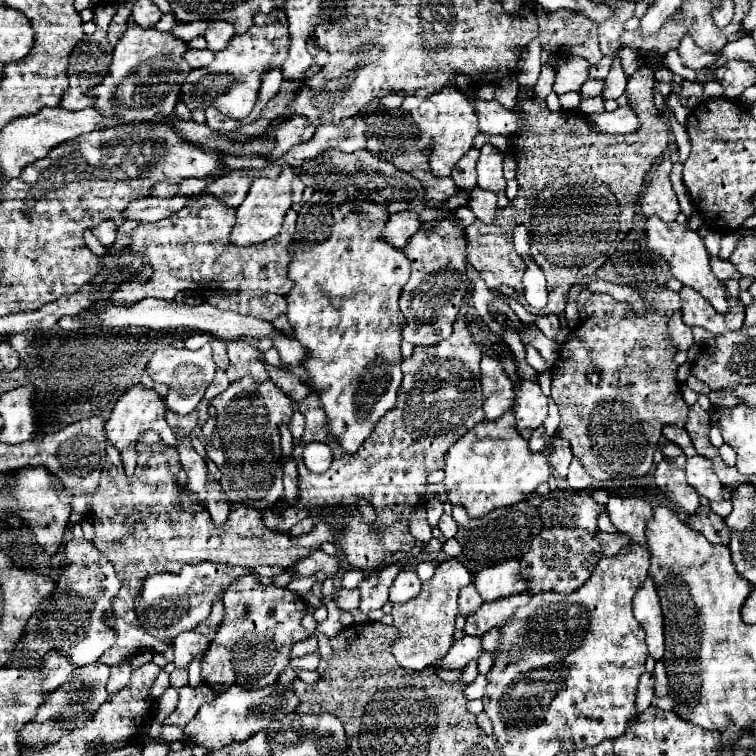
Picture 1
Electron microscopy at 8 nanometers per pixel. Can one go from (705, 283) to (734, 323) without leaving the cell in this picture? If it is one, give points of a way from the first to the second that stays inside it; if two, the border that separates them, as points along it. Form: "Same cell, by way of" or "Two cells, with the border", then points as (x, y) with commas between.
Two cells, with the border (684, 286), (695, 289), (697, 293), (700, 293), (709, 301), (715, 308), (715, 311), (722, 314), (729, 310), (728, 296)

